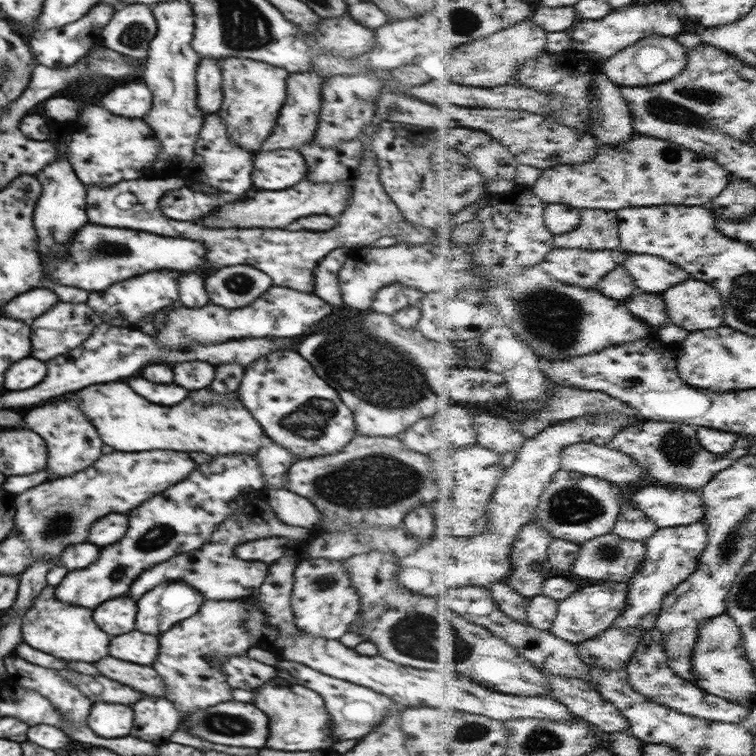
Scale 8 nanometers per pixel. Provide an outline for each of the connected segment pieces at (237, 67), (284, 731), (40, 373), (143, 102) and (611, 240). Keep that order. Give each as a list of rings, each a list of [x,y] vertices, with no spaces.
[[[228,57],[220,60],[223,101],[217,113],[224,120],[230,139],[248,152],[254,152],[270,136],[285,103],[289,72],[283,68],[252,60]]]
[[[278,681],[264,683],[254,690],[254,703],[269,718],[269,735],[266,747],[291,753],[308,750],[331,749],[333,720],[331,712],[325,707],[323,698],[305,686],[282,686]]]
[[[24,358],[20,362],[16,362],[16,366],[12,364],[6,372],[4,378],[4,386],[8,390],[26,390],[32,388],[36,384],[40,384],[46,378],[46,364],[36,360],[36,358]]]
[[[138,82],[114,88],[102,98],[102,106],[116,116],[141,119],[148,114],[152,101],[151,90],[144,82]]]
[[[581,209],[581,213],[581,225],[574,232],[555,235],[556,247],[582,250],[621,249],[621,218],[617,211]]]

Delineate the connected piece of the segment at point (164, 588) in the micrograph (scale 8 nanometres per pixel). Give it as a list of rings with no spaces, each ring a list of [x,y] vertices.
[[[184,582],[158,584],[138,600],[136,630],[146,634],[162,634],[174,624],[196,614],[202,600],[202,594]]]

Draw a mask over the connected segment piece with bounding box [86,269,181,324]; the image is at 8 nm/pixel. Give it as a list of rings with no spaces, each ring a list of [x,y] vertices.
[[[172,269],[146,271],[136,278],[127,278],[124,282],[116,282],[114,286],[110,286],[104,292],[92,292],[88,296],[86,304],[98,314],[106,314],[106,312],[124,314],[126,324],[136,324],[144,316],[148,316],[148,314],[152,314],[164,306],[170,306],[172,302],[178,300],[178,276],[180,276],[180,272]]]

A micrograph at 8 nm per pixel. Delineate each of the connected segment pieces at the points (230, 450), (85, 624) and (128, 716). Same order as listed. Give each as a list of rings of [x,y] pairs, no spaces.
[[[110,382],[86,386],[76,394],[64,394],[60,400],[76,400],[78,408],[86,414],[90,424],[98,430],[103,444],[120,452],[142,450],[180,450],[180,452],[206,452],[206,454],[257,454],[265,444],[266,434],[260,423],[244,408],[242,402],[198,406],[184,400],[176,406],[154,406],[138,396],[124,382]]]
[[[46,585],[33,601],[33,606],[24,616],[23,641],[36,650],[52,654],[56,658],[66,660],[82,660],[82,662],[96,662],[108,656],[110,636],[102,632],[94,620],[92,611],[82,606],[70,606],[58,602],[55,587]]]
[[[94,704],[86,725],[96,732],[96,736],[126,736],[132,728],[132,708],[124,704]]]

